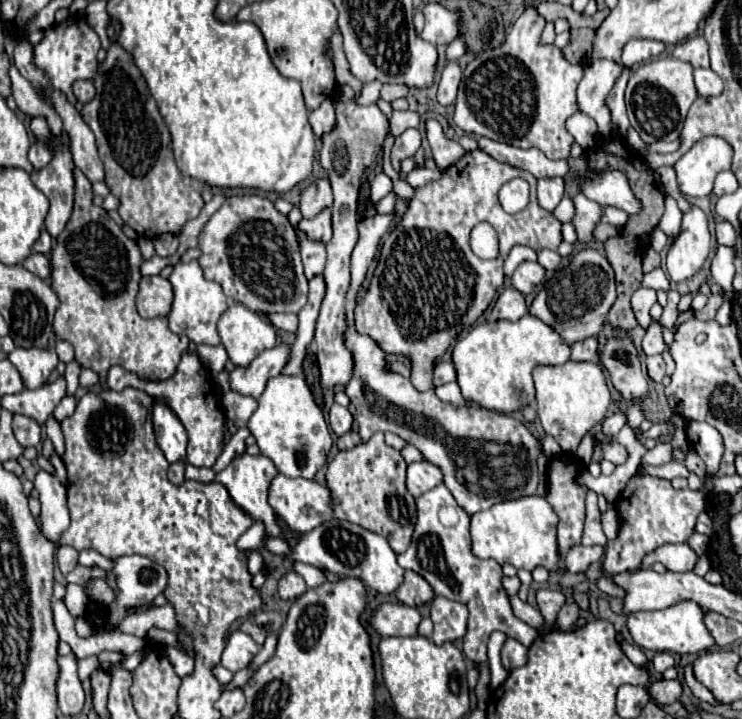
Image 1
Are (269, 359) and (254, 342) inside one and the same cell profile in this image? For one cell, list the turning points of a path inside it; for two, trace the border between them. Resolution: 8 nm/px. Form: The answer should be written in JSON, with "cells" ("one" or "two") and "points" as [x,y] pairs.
{"cells":"two","points":[[232,367],[249,368],[250,364],[264,350],[275,348],[278,344]]}

